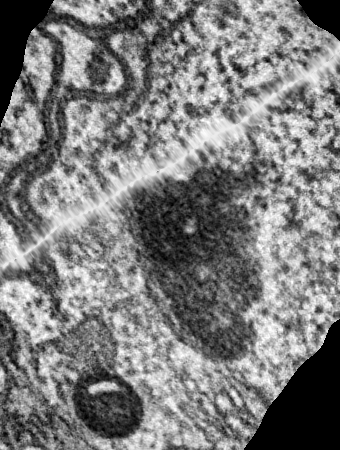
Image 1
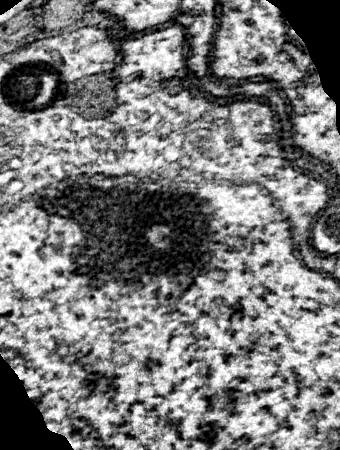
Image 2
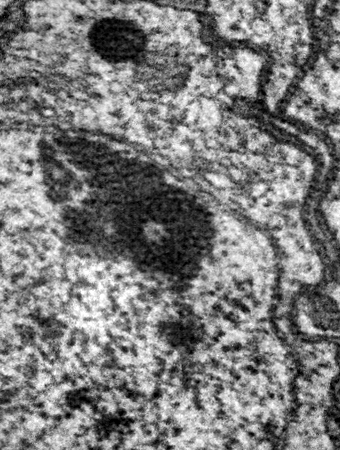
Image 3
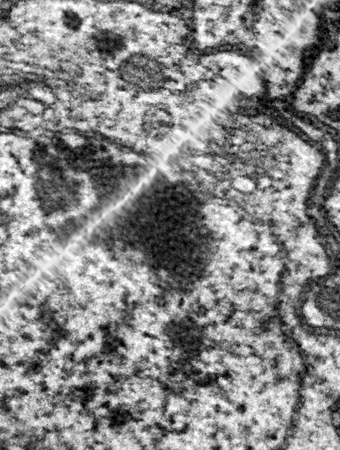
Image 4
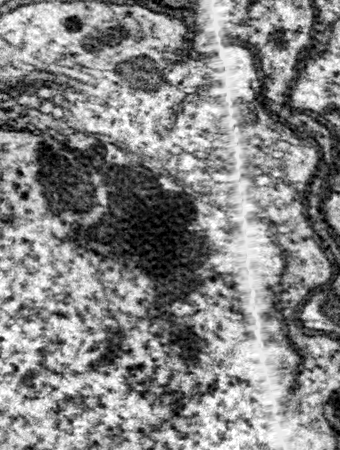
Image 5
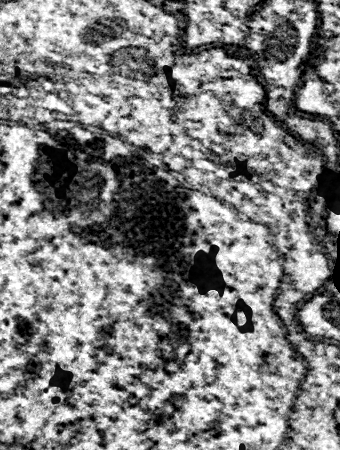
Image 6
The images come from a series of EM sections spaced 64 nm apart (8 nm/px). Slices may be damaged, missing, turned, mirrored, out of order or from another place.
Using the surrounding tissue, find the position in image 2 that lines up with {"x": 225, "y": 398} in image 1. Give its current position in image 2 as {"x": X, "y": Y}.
{"x": 0, "y": 189}

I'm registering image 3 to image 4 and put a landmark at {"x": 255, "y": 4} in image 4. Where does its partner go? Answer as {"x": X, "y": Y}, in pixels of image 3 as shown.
{"x": 259, "y": 1}

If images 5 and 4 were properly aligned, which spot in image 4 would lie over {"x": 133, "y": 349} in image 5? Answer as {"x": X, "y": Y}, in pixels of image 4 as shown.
{"x": 136, "y": 336}

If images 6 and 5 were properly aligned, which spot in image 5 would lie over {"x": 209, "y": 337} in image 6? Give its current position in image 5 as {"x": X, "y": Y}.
{"x": 213, "y": 342}

